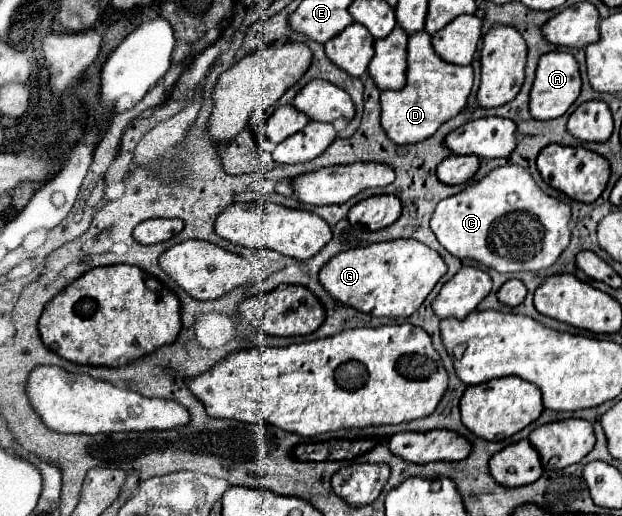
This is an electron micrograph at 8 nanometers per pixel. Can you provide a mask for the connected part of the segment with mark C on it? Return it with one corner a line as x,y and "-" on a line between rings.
499,166
459,194
441,200
431,216
437,240
457,258
473,258
497,272
549,268
571,238
571,206
545,194
521,166

